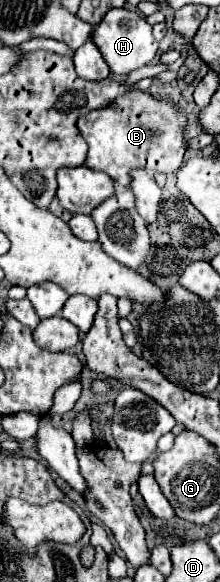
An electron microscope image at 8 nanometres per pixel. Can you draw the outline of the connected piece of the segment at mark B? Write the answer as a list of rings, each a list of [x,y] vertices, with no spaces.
[[[129,91],[121,97],[117,97],[107,107],[91,111],[91,113],[79,117],[79,121],[77,121],[77,127],[89,145],[85,165],[89,169],[107,173],[115,183],[119,183],[123,187],[129,185],[133,169],[149,169],[149,171],[165,173],[165,175],[175,173],[183,165],[183,157],[187,151],[185,125],[187,125],[187,117],[171,103],[169,97],[157,97],[147,91]]]

